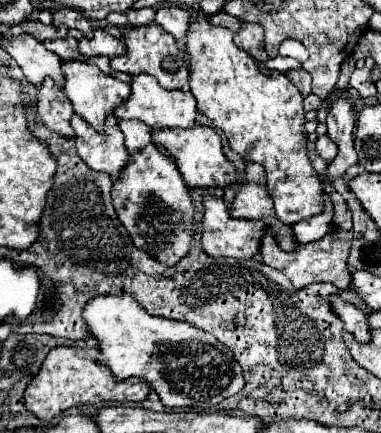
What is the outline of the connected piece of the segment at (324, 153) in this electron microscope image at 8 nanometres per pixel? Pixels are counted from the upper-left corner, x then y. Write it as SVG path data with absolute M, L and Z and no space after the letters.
M322 135L322 137L318 137L318 141L316 141L316 149L318 149L318 155L322 157L322 159L326 159L328 163L334 159L334 155L338 153L338 145L334 145L334 141L328 137L328 135Z

